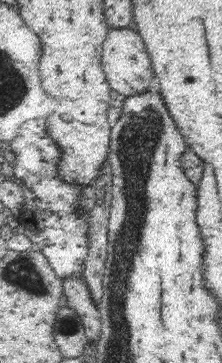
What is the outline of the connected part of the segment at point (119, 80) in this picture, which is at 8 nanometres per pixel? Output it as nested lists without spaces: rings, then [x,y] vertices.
[[[113,29],[107,34],[107,39],[102,45],[103,69],[107,73],[105,80],[111,85],[115,93],[119,93],[119,100],[143,93],[143,91],[152,91],[155,88],[155,79],[151,65],[149,65],[149,53],[143,47],[141,37],[131,31],[131,29]]]

